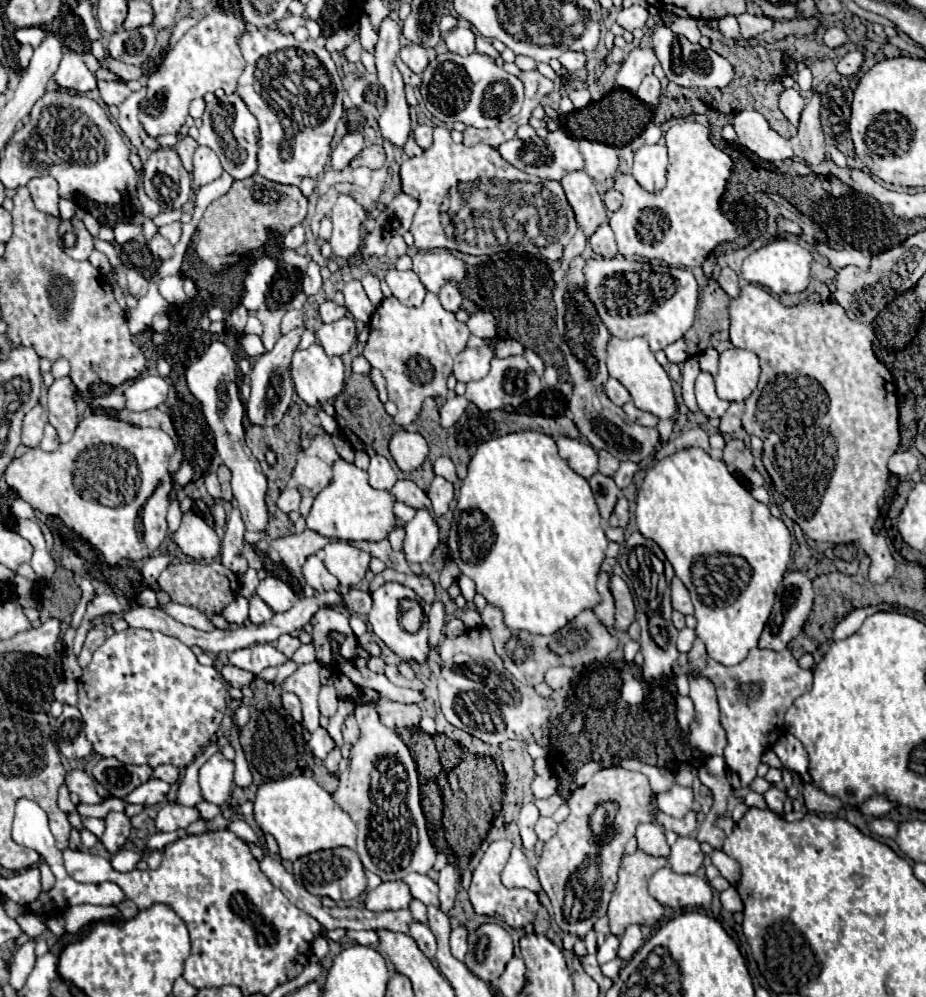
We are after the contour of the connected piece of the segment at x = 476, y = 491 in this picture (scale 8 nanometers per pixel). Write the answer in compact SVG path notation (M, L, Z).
M526 430L526 432L516 432L516 434L506 434L506 436L500 436L500 438L492 438L492 440L478 446L476 454L472 456L472 460L468 464L468 476L462 482L458 506L454 510L452 536L450 536L450 554L452 554L452 560L456 560L460 572L474 580L476 592L482 594L490 606L496 606L496 608L502 610L504 624L510 630L526 630L530 634L550 636L550 634L558 632L560 628L564 628L570 620L574 620L582 610L592 610L596 604L600 604L600 596L596 592L596 578L600 574L600 566L606 558L606 548L608 548L608 540L604 536L602 524L604 522L600 518L600 512L596 510L596 502L594 502L594 496L592 496L592 490L590 490L588 482L580 474L576 474L558 456L556 442L550 436L542 434L542 432Z

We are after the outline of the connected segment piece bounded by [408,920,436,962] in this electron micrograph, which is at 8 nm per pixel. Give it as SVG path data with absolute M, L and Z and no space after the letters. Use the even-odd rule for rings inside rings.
M410 922L410 932L408 932L414 940L416 940L416 944L418 944L418 948L434 962L434 954L436 954L436 940L434 940L434 934L430 932L430 928L426 926L426 924L422 924L422 922Z

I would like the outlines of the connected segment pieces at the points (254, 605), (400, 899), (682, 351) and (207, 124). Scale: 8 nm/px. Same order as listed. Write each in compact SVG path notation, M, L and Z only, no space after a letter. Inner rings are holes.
M256 596L250 598L250 620L252 620L252 624L268 622L272 616L274 616L274 612L264 602L260 602L260 598L256 598Z
M382 882L378 888L366 892L366 908L372 912L402 910L408 908L412 900L410 888L404 882Z
M680 338L680 340L672 342L672 344L668 344L668 346L664 348L664 354L668 356L670 362L682 364L682 362L688 358L688 354L686 354L686 342Z
M238 94L226 96L226 102L216 102L214 106L208 106L208 110L204 112L198 144L214 150L220 158L222 168L234 180L246 180L258 170L258 158L256 158L258 156L258 142L260 142L258 122Z

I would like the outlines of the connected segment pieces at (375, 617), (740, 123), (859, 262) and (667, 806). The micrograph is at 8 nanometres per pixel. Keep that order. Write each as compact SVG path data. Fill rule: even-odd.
M384 584L380 586L378 590L372 592L372 600L374 600L374 606L368 614L368 622L372 624L372 630L374 634L396 654L400 656L402 660L406 662L418 662L418 664L426 664L428 658L430 658L430 646L428 644L428 627L424 622L416 634L408 634L402 626L400 626L400 600L420 600L418 594L406 586L400 586L400 584Z
M814 94L808 100L808 104L802 111L797 128L798 136L786 139L782 138L778 132L774 132L766 118L762 114L754 112L754 110L744 110L744 112L738 112L734 116L734 130L738 134L738 142L742 146L746 146L748 150L752 150L754 154L758 154L761 159L775 162L800 158L800 160L804 160L810 166L824 162L824 158L826 158L826 142L824 142L824 134L822 134L822 126L820 126L820 96L818 94Z
M814 242L814 248L816 248L818 254L822 254L824 258L828 258L830 266L834 266L834 268L844 268L848 264L856 264L860 268L868 268L868 262L870 262L870 258L864 256L862 252L858 252L858 250L854 250L854 252L848 252L848 250L832 250L832 248L828 248L822 242Z
M674 784L670 790L662 794L656 794L654 798L656 808L672 818L684 818L692 808L692 800L694 800L692 790L678 786L678 784Z

